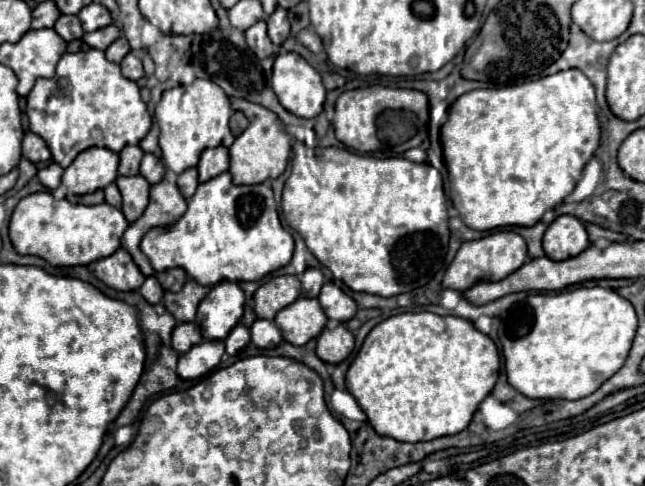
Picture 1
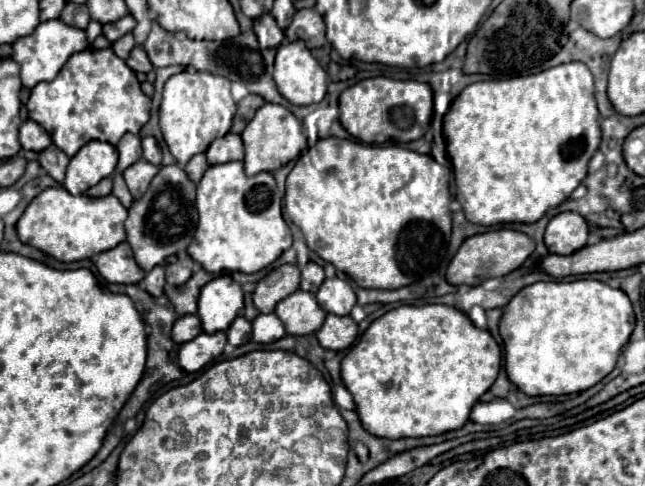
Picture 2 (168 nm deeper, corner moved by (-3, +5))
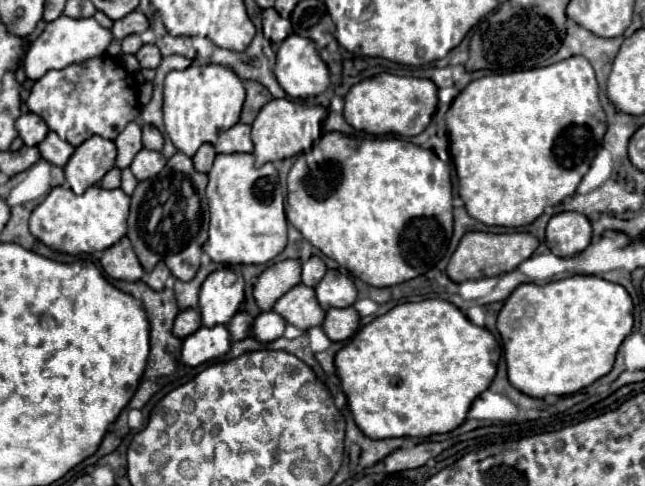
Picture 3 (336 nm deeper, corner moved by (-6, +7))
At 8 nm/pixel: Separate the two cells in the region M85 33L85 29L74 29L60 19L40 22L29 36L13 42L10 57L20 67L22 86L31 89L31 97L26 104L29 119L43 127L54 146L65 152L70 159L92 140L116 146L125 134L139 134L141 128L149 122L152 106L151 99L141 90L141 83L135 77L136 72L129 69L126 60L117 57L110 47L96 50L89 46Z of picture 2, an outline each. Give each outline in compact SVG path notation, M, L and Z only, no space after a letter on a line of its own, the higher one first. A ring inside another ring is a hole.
M55 19L47 22L40 22L37 28L29 34L13 42L11 59L17 62L20 67L20 79L22 86L32 89L39 82L51 82L57 77L72 54L86 50L89 47L86 37L86 30L74 29L66 25L62 20Z
M89 46L86 50L72 54L54 80L39 82L31 89L31 97L26 104L29 119L43 127L54 146L65 152L70 159L92 140L116 146L125 134L139 134L141 128L149 122L151 99L141 90L141 83L135 76L136 72L130 70L126 60L117 57L112 48L96 50Z

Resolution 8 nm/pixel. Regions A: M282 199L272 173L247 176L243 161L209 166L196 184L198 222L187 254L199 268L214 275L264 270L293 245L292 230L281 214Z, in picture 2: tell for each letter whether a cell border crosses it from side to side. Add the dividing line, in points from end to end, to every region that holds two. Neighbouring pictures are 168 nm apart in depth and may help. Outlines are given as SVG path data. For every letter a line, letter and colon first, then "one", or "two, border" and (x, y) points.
A: one

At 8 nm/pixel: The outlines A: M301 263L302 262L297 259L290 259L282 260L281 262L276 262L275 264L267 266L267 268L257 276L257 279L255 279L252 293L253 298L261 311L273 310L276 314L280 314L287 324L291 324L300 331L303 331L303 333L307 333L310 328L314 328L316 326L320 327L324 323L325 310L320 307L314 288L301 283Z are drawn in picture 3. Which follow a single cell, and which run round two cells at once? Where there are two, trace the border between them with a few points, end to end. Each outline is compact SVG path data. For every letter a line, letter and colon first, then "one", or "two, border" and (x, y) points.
A: two, border (300, 283), (296, 283), (288, 289), (273, 304), (273, 309)

